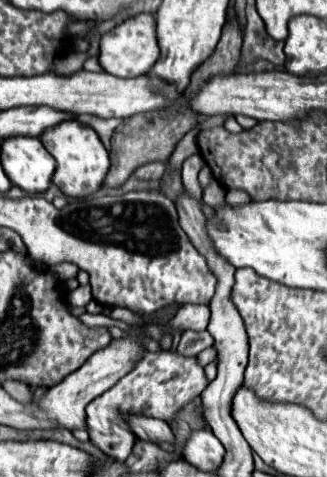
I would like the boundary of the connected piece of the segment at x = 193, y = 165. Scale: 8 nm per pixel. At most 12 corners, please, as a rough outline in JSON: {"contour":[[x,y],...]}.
{"contour":[[194,154],[182,166],[182,184],[188,194],[202,202],[198,172],[204,164]]}

